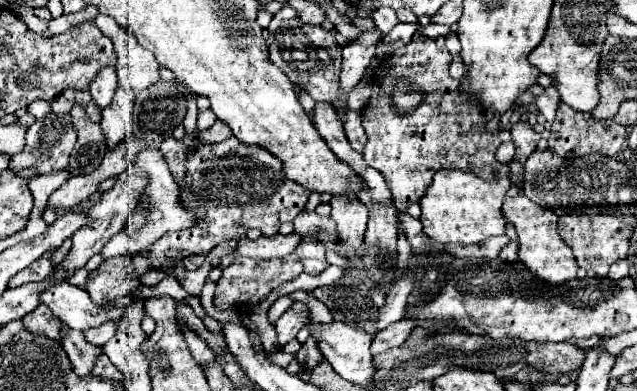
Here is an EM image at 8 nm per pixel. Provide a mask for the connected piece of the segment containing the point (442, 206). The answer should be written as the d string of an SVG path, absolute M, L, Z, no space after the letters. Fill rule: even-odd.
M442 169L434 173L432 185L420 199L422 207L422 227L424 233L438 243L480 243L492 235L506 233L506 219L500 211L506 191L510 189L510 179L494 179L486 181L476 177L474 173L458 171L458 169Z

